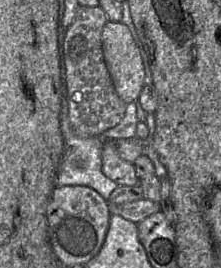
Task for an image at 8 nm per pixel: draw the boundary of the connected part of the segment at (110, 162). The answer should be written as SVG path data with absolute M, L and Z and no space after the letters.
M114 140L103 142L102 172L118 185L136 185L139 182L133 163L118 155Z

